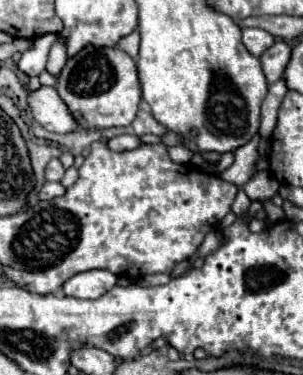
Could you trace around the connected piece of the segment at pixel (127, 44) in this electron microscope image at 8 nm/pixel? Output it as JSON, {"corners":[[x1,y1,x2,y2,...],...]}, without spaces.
{"corners":[[135,30,133,34,121,38,121,42,119,42,117,46,119,46,123,52,127,52,133,60,137,60,137,56,139,56,139,32]]}

